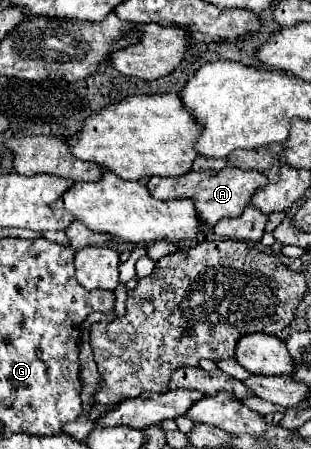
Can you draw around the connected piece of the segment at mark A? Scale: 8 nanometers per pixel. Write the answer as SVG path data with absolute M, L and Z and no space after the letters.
M226 166L224 170L216 172L216 174L208 174L208 172L190 172L190 174L182 174L178 178L156 178L152 176L146 184L146 188L150 190L150 194L158 200L173 200L178 198L192 198L196 204L196 212L198 212L198 220L204 228L214 228L222 218L228 216L240 216L242 210L246 208L246 204L250 202L250 196L264 186L268 180L264 174L256 172L256 170L240 170L240 168L230 168Z

